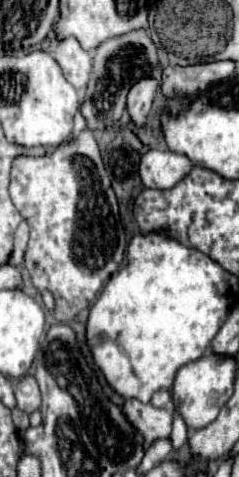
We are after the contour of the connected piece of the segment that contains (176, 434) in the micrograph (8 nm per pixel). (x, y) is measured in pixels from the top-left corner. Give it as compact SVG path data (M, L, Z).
M176 409L173 411L173 426L170 435L172 446L178 450L188 438L188 429L184 420L180 417Z

